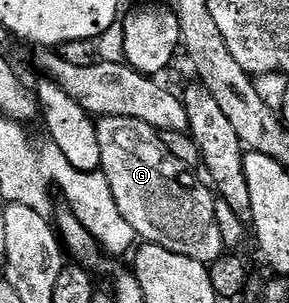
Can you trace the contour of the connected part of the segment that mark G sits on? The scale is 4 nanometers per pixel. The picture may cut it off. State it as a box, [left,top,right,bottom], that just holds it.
[96,116,224,266]

